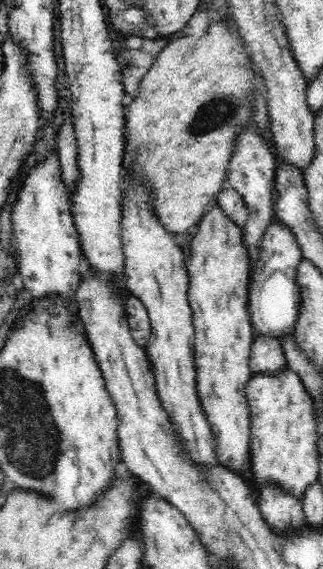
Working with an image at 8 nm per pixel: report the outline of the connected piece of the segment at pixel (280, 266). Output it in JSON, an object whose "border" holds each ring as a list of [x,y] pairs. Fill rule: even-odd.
{"border":[[[280,220],[271,223],[259,243],[259,259],[250,275],[248,310],[255,334],[280,339],[283,334],[294,331],[300,303],[296,271],[301,258],[302,249],[293,230]]]}

